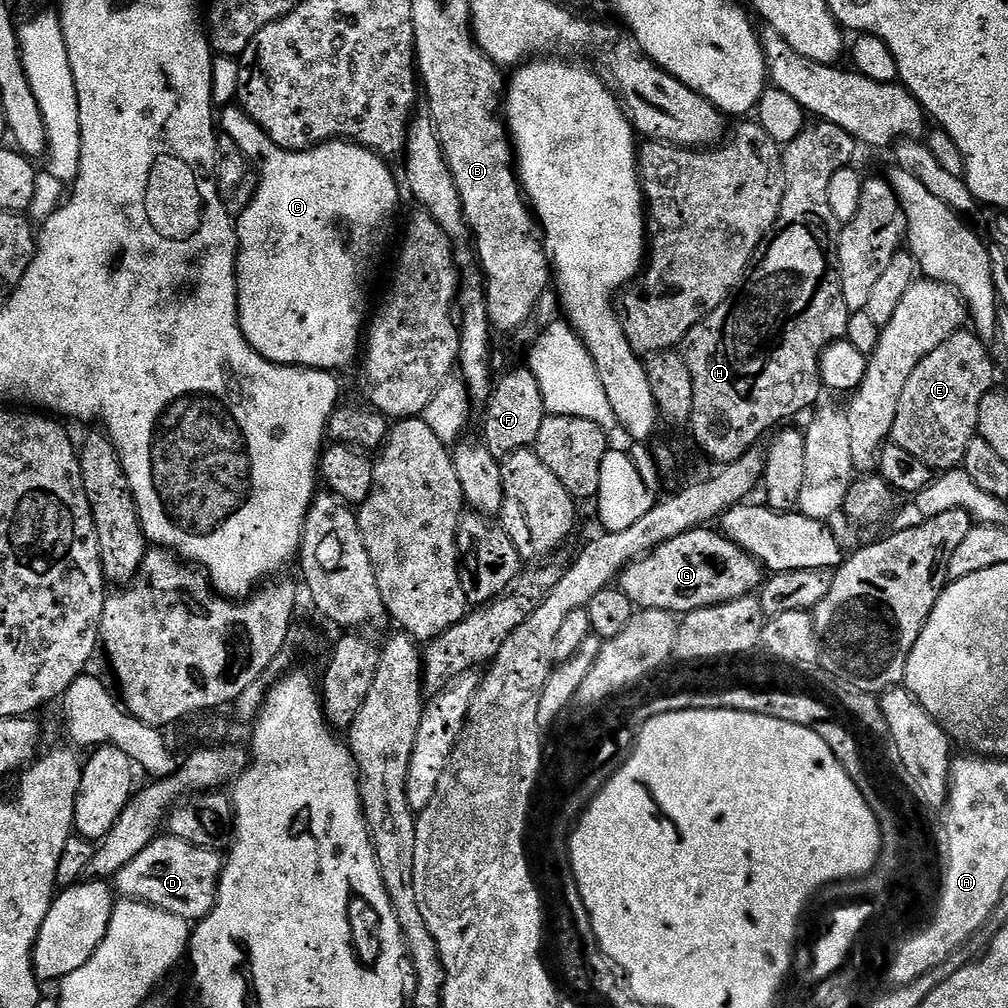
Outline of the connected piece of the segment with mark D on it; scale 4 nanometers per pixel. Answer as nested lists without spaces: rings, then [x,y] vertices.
[[[167,834],[152,840],[140,854],[138,854],[114,877],[114,888],[117,893],[129,896],[129,901],[149,909],[161,908],[164,912],[169,912],[169,917],[179,918],[181,921],[192,920],[199,922],[208,915],[212,909],[212,903],[216,900],[216,885],[218,883],[218,864],[212,861],[212,856],[207,852],[207,847],[187,844],[185,840],[180,840],[177,836]]]

